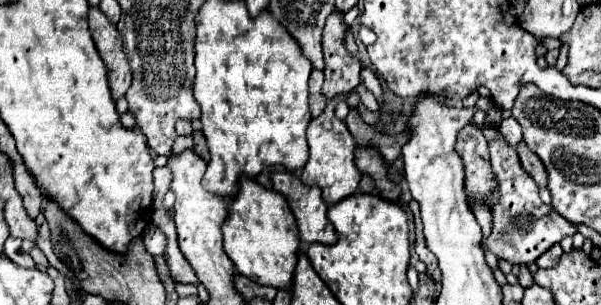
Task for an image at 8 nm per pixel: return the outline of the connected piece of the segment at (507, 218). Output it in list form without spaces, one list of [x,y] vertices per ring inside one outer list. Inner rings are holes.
[[[485,125],[483,135],[489,141],[491,167],[493,167],[497,187],[495,187],[493,201],[491,201],[491,207],[489,207],[491,215],[493,215],[493,229],[491,229],[489,237],[481,239],[481,249],[491,251],[493,255],[497,255],[497,259],[505,259],[509,263],[517,263],[517,265],[533,263],[551,245],[559,243],[561,237],[573,235],[573,233],[577,233],[577,229],[573,227],[571,221],[567,221],[555,209],[551,209],[549,205],[545,205],[541,201],[539,187],[537,187],[535,179],[531,179],[531,175],[527,175],[527,171],[523,171],[517,151],[507,143],[507,139],[501,135],[501,131],[497,127]],[[521,213],[529,213],[533,217],[533,221],[527,229],[519,229],[515,225],[515,217],[521,215]]]

